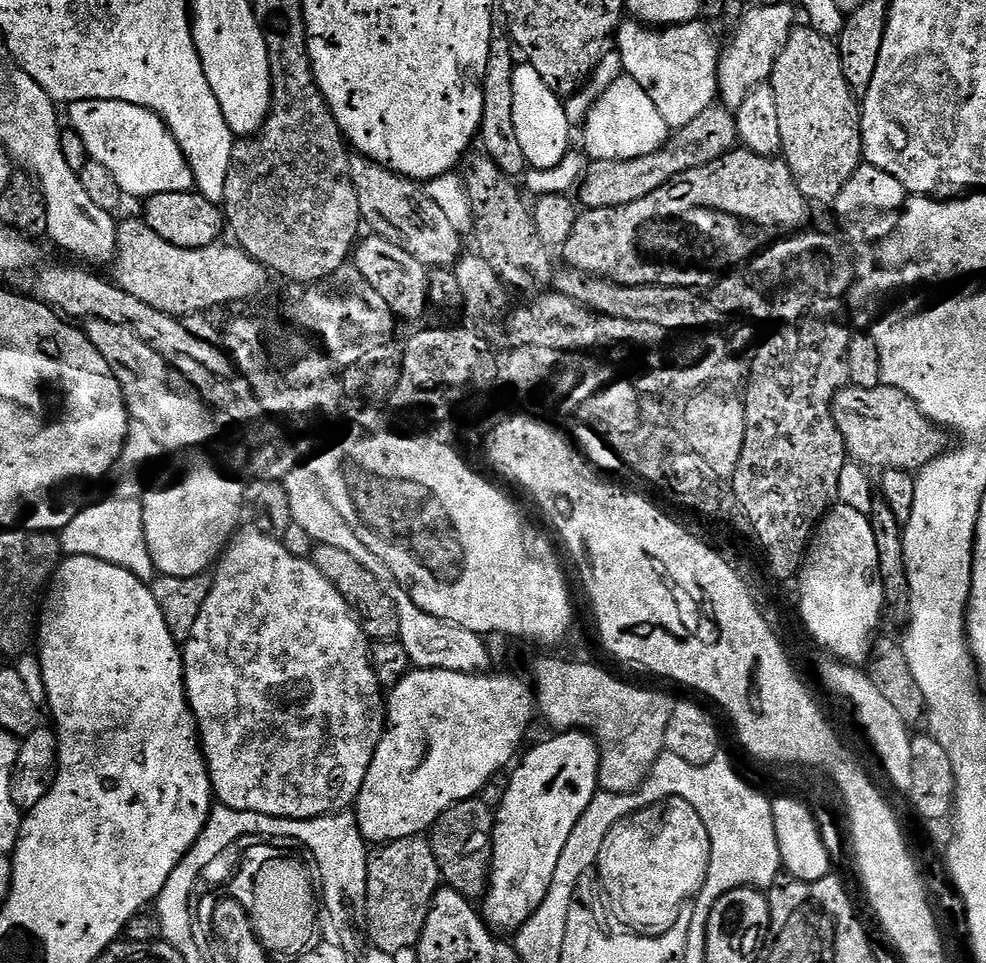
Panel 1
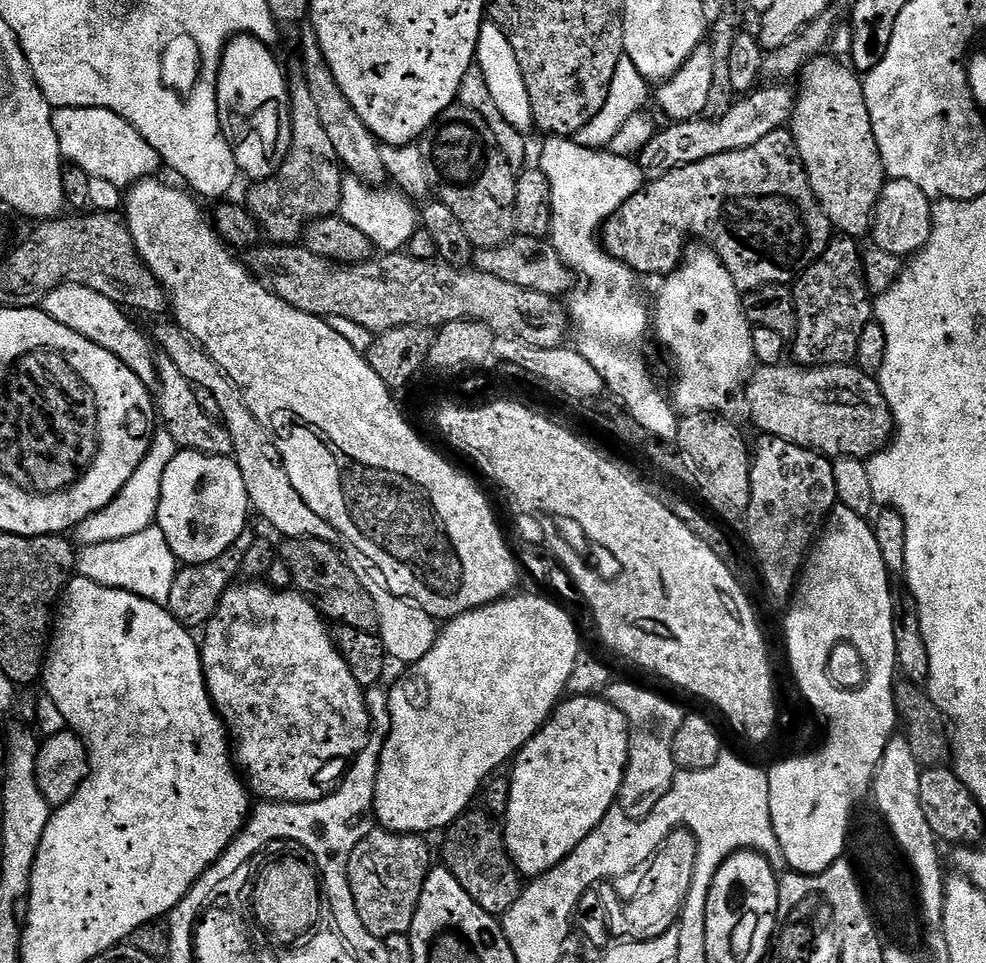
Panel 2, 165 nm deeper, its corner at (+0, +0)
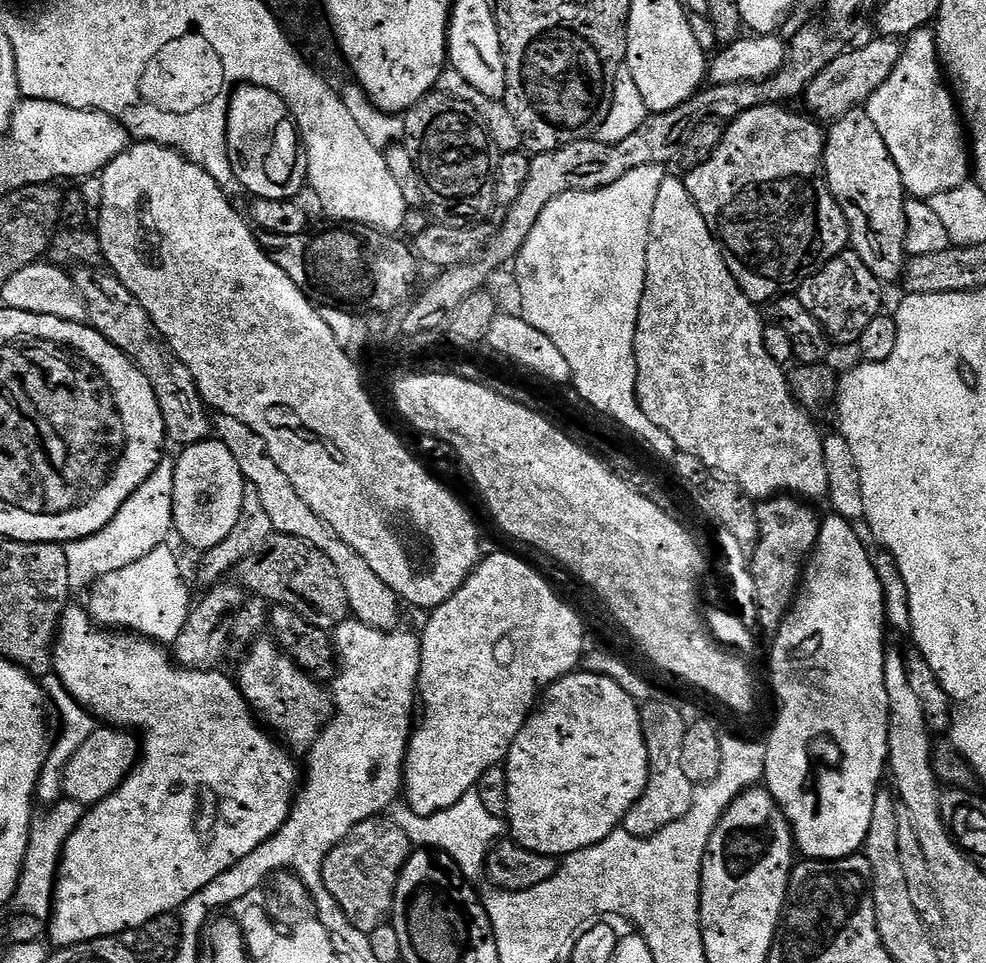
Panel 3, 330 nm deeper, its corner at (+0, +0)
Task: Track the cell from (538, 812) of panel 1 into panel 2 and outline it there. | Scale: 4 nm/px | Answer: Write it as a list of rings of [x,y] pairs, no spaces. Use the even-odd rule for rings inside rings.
[[[596,694],[574,696],[557,704],[547,722],[516,753],[510,768],[510,806],[502,817],[502,827],[508,856],[521,877],[545,876],[575,850],[578,842],[582,842],[617,803],[627,769],[628,720],[607,698]]]

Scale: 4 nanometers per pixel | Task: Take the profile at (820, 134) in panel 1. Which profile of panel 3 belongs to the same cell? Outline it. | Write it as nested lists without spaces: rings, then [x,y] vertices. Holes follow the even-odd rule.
[[[853,110],[831,121],[824,138],[824,177],[828,179],[828,188],[833,198],[848,219],[851,251],[856,252],[858,258],[870,266],[870,274],[882,282],[899,281],[904,275],[906,263],[906,193],[902,174],[898,174],[898,166],[894,166],[894,158],[890,158],[890,150],[886,150],[886,142],[882,142],[882,134],[878,134],[878,126],[870,122],[867,111]]]

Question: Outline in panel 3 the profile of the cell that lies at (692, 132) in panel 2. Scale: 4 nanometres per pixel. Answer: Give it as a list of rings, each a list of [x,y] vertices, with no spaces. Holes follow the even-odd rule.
[[[875,38],[869,44],[864,44],[861,48],[852,48],[841,51],[839,56],[835,56],[831,62],[823,68],[817,76],[808,83],[806,91],[803,93],[803,107],[817,121],[831,122],[840,119],[847,112],[859,109],[867,105],[868,99],[890,78],[894,66],[900,57],[901,41],[896,38]]]

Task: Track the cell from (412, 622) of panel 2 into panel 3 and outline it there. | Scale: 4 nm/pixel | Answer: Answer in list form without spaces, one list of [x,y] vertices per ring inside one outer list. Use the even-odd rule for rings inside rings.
[[[233,416],[215,417],[214,436],[226,446],[226,450],[230,450],[230,454],[234,454],[234,462],[238,462],[238,470],[244,475],[245,481],[258,490],[262,506],[270,517],[273,533],[293,535],[294,538],[304,539],[322,550],[322,554],[326,554],[326,558],[334,562],[338,578],[342,578],[351,615],[371,628],[383,632],[393,631],[399,625],[396,623],[400,620],[400,608],[402,609],[400,597],[394,594],[394,590],[390,590],[390,586],[386,586],[386,582],[382,582],[382,578],[378,578],[378,574],[374,574],[374,570],[370,570],[370,565],[366,558],[362,558],[362,554],[346,546],[346,542],[342,542],[342,538],[338,538],[338,534],[334,534],[334,530],[330,530],[330,526],[326,526],[326,522],[322,522],[322,518],[318,518],[318,514],[314,514],[314,510],[310,510],[310,506],[306,506],[302,498],[298,498],[298,494],[290,486],[290,478],[286,478],[278,462],[268,456],[266,442],[262,442],[262,438],[254,434],[250,426],[238,422],[238,418]]]

